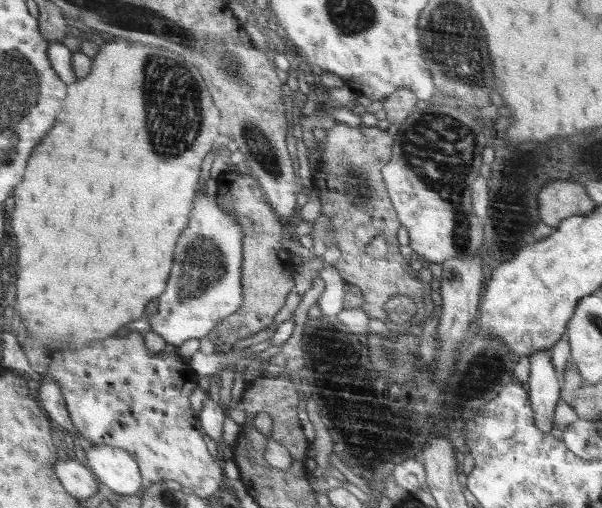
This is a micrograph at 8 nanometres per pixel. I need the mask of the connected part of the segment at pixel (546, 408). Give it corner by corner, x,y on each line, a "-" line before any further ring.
549,350
535,352
529,356
529,398
537,429
550,432
557,401
560,399
560,376
551,362

